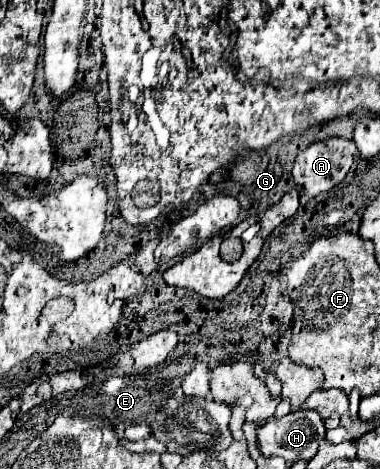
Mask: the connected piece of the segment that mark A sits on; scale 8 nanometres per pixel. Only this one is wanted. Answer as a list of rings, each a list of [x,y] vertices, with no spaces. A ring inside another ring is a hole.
[[[338,137],[320,141],[320,143],[312,143],[308,149],[304,149],[296,157],[294,167],[292,167],[292,177],[294,177],[296,185],[300,187],[300,203],[306,205],[310,199],[334,189],[346,177],[354,155],[356,155],[354,143],[348,139],[338,139]]]

